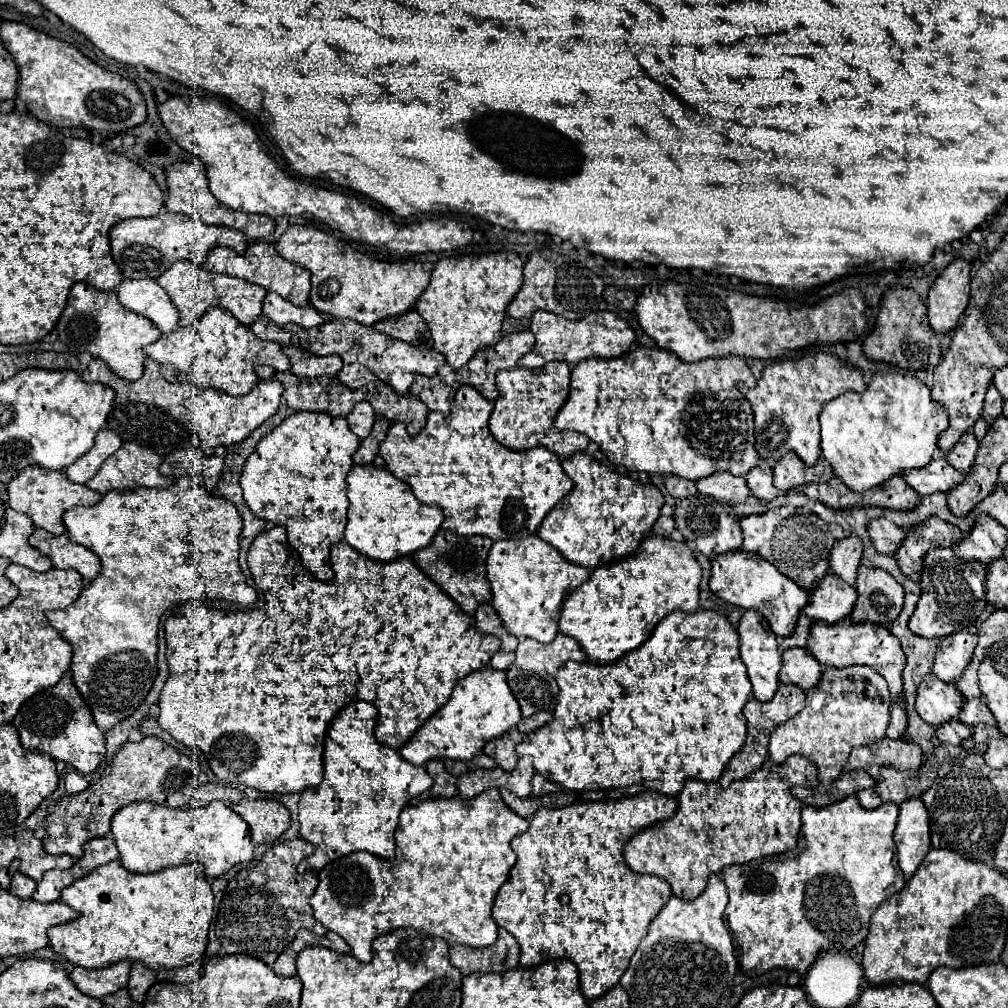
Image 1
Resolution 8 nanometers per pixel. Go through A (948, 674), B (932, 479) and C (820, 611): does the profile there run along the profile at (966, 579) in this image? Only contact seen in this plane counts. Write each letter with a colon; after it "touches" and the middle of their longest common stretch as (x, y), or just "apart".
A: touches (955, 632)
B: apart
C: apart

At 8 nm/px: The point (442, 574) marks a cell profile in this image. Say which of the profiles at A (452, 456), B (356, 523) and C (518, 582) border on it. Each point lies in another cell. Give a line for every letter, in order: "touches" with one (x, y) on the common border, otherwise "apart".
A: touches (467, 535)
B: touches (428, 544)
C: touches (485, 572)

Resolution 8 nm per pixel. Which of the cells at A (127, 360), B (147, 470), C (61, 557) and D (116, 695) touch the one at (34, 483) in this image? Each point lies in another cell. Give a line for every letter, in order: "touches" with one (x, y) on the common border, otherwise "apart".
A: apart
B: touches (93, 490)
C: touches (49, 531)
D: touches (76, 506)

